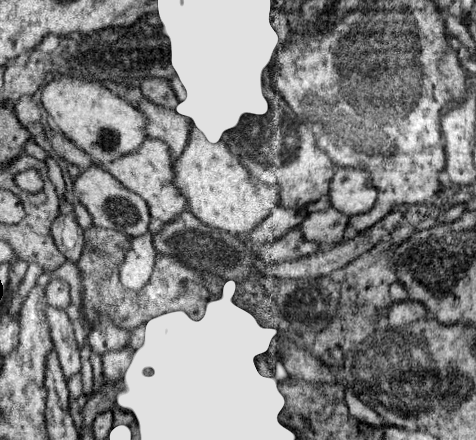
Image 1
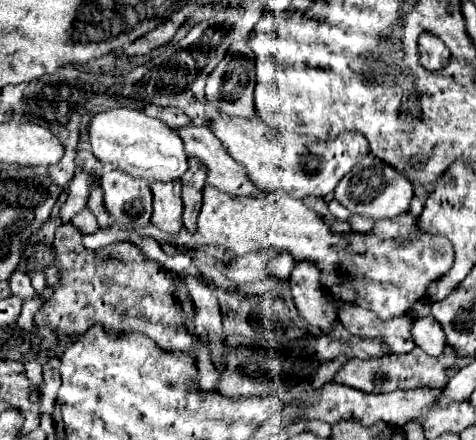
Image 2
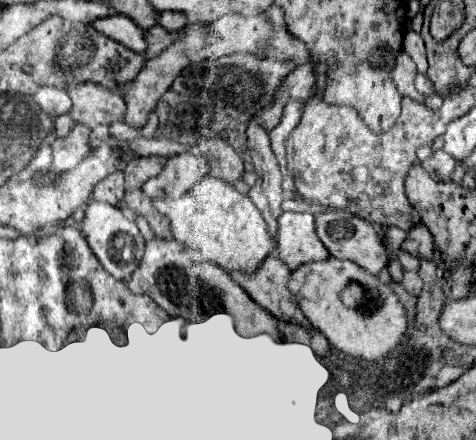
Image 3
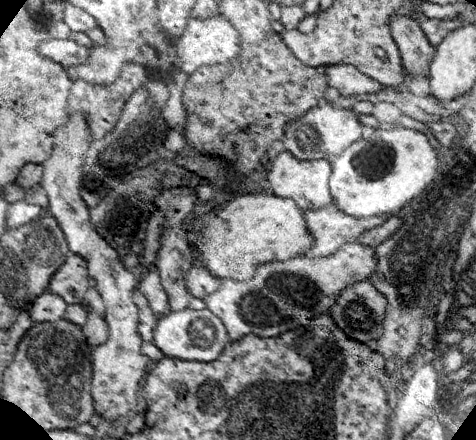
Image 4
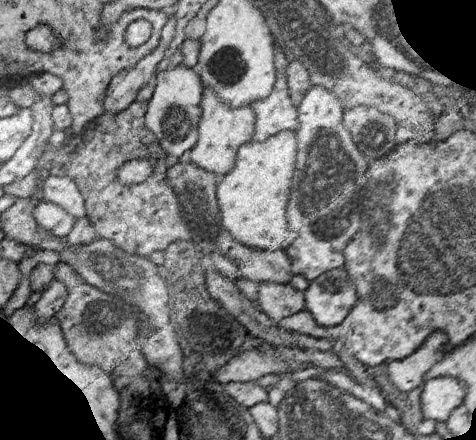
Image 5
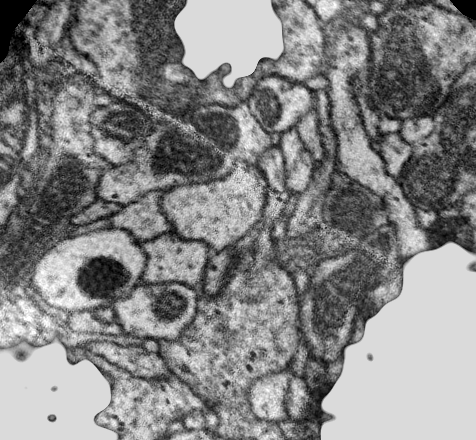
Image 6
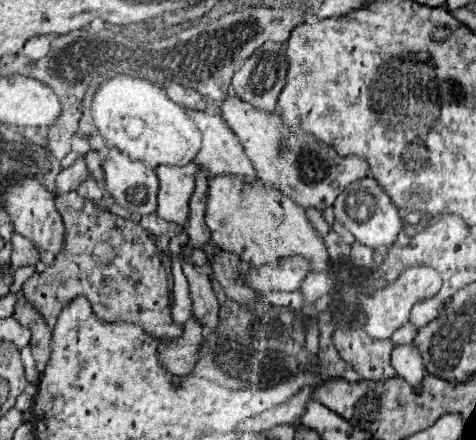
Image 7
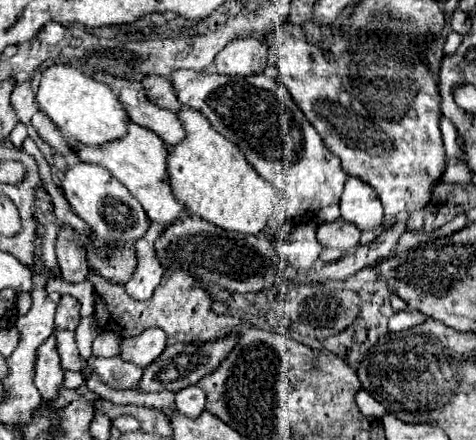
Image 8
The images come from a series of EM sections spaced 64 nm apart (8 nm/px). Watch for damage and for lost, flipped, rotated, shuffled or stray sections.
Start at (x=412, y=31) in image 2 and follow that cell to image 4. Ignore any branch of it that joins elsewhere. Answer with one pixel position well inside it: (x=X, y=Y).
(x=260, y=420)

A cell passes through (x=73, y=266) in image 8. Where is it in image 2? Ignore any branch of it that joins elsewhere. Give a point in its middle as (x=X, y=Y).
(x=79, y=192)

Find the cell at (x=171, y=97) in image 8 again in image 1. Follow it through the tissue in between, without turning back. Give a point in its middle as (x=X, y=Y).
(x=160, y=91)

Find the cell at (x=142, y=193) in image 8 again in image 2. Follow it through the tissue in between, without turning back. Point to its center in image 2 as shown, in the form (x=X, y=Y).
(x=167, y=213)

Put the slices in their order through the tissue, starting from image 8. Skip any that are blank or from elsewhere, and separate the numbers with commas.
8, 1, 5, 6, 4, 3, 7, 2

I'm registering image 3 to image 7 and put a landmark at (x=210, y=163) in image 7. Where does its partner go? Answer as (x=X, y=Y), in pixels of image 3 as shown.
(x=268, y=264)

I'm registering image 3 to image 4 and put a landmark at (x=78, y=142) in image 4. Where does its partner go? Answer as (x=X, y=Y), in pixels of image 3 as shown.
(x=228, y=43)

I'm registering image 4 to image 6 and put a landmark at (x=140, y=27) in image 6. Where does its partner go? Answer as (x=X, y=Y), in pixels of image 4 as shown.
(x=332, y=418)

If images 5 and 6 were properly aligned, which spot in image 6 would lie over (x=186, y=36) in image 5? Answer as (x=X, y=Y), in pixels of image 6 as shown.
(x=83, y=324)

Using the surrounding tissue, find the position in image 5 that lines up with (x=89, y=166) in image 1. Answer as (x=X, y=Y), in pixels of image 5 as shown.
(x=192, y=64)

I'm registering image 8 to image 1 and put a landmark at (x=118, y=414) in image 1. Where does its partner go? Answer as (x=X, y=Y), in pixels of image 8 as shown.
(x=118, y=419)

